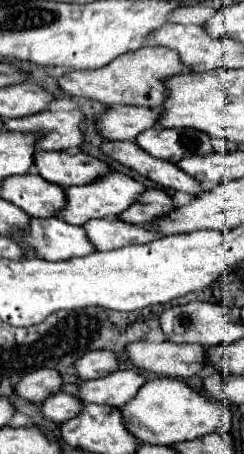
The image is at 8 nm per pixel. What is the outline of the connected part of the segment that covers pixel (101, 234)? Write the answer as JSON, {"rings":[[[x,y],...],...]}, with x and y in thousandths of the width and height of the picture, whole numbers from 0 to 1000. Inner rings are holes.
{"rings":[[[484,480],[369,485],[369,489],[344,489],[336,502],[352,520],[369,524],[369,537],[385,542],[393,555],[475,551],[475,546],[541,542],[541,537],[598,537],[656,520],[623,507],[598,507],[557,493],[516,493]]]}

